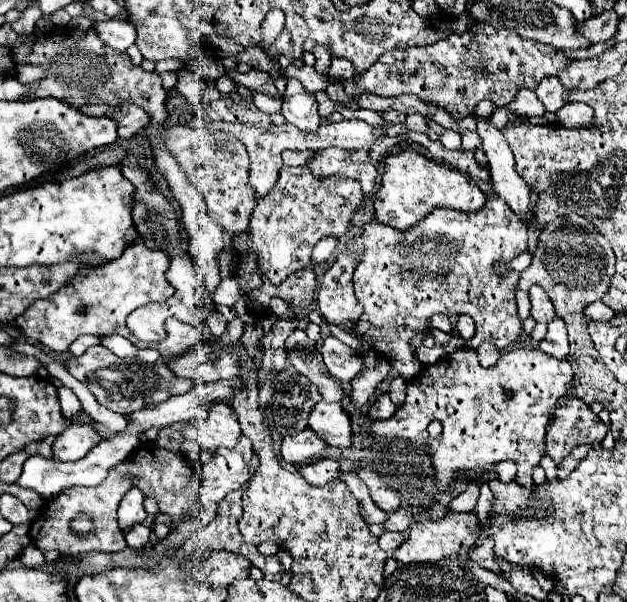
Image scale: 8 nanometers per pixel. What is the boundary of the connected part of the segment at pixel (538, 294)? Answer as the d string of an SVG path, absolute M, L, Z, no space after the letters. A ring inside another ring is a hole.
M534 285L530 289L530 301L532 301L532 317L538 323L550 323L556 317L554 305L552 305L552 301L548 299L548 295L546 295L546 291L542 287Z

